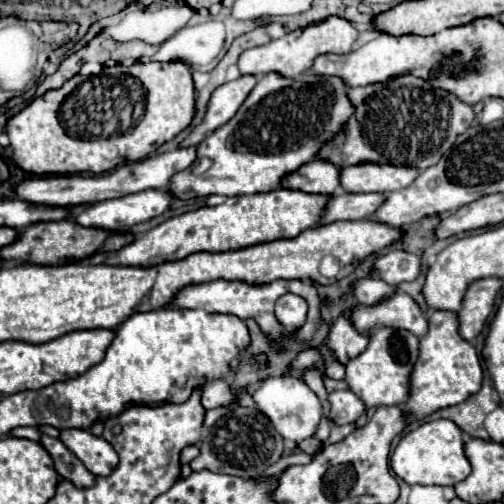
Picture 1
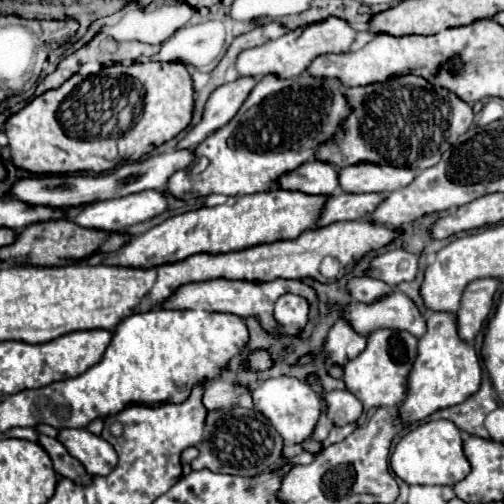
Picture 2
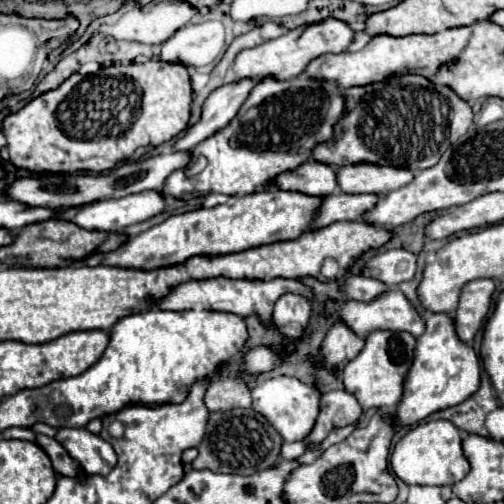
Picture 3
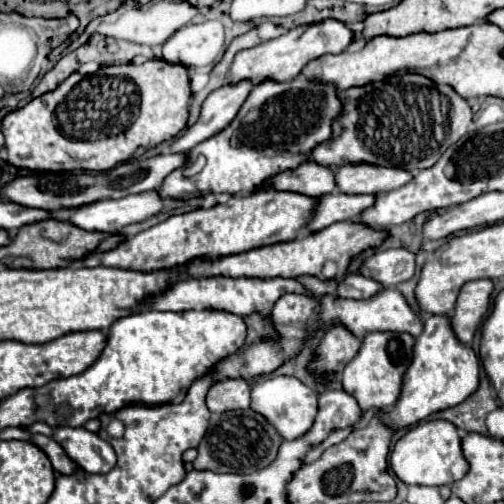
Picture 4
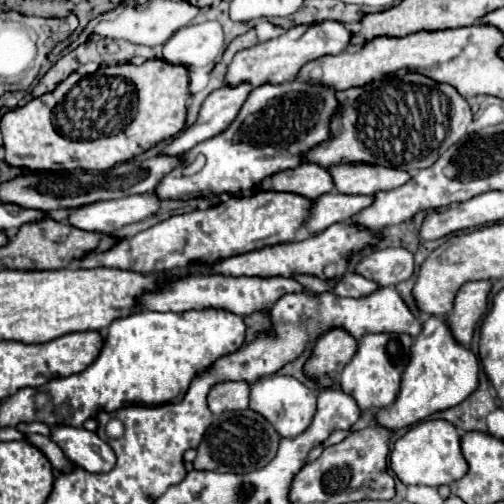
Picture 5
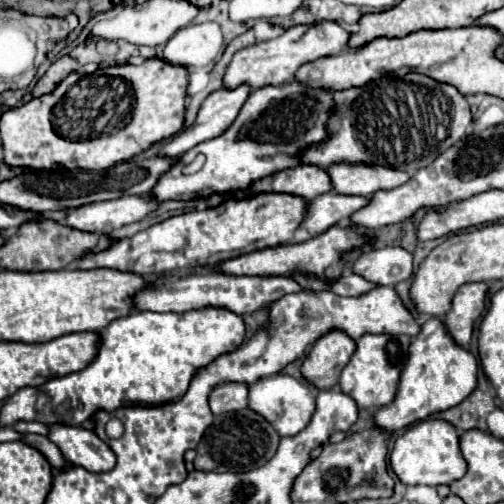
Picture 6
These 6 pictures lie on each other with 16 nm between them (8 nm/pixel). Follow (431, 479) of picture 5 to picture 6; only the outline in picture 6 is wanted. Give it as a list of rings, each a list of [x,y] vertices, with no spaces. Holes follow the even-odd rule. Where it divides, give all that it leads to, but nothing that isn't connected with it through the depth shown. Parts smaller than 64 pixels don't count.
[[[422,420],[412,424],[402,436],[396,438],[394,448],[390,452],[390,468],[400,478],[402,484],[424,484],[424,486],[438,486],[438,484],[452,484],[454,480],[462,478],[468,464],[460,454],[458,446],[458,432],[446,420]]]

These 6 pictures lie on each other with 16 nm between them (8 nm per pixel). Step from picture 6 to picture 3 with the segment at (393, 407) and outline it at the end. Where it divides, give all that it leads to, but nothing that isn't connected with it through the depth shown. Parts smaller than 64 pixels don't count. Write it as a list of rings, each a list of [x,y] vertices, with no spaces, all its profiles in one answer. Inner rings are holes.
[[[425,311],[425,315],[428,316],[426,330],[420,338],[416,338],[416,360],[406,372],[402,400],[396,406],[394,414],[390,414],[394,426],[410,426],[438,410],[460,404],[480,386],[478,356],[468,344],[460,342],[460,338],[456,336],[452,316],[432,314],[429,311]]]

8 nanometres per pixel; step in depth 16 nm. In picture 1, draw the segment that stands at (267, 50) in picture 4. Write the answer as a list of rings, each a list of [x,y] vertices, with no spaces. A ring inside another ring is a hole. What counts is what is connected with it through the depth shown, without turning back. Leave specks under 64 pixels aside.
[[[330,16],[328,20],[322,20],[318,24],[310,24],[302,30],[294,30],[288,32],[284,38],[278,40],[270,40],[264,46],[256,46],[250,50],[244,50],[238,58],[238,70],[240,74],[250,74],[250,76],[260,76],[260,74],[268,74],[268,72],[278,72],[280,76],[298,76],[302,72],[306,72],[314,58],[320,54],[346,54],[352,50],[352,44],[358,38],[358,30],[344,18],[338,16]]]

